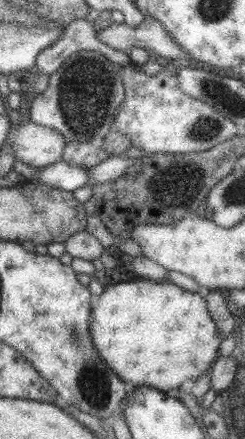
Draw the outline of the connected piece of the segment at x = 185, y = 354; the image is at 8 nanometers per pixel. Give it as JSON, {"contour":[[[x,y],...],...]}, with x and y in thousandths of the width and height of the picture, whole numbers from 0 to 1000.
{"contour":[[[531,640],[433,654],[416,672],[380,679],[359,722],[359,759],[376,765],[396,809],[502,870],[555,879],[612,879],[678,893],[731,882],[759,863],[800,866],[886,815],[898,770],[857,711],[841,704],[829,667],[776,665],[698,642]]]}

